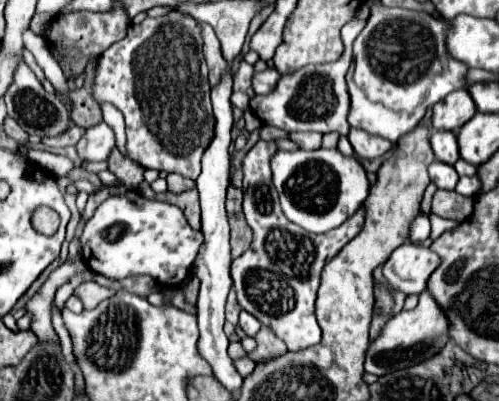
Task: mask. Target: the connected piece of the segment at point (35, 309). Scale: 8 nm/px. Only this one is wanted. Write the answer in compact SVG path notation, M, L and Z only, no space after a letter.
M81 260L79 262L63 262L39 289L39 294L35 294L35 298L25 306L27 314L31 314L31 330L39 336L39 340L57 338L57 334L51 326L51 302L55 298L57 288L63 282L67 282L73 274L77 274L77 270L81 270L83 264L85 262L81 262Z

